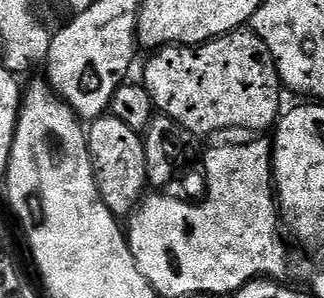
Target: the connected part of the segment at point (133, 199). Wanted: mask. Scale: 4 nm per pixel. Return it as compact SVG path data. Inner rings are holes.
M109 113L93 120L88 127L90 160L100 197L112 214L126 217L142 202L148 187L146 178L146 145L139 132L128 129L124 121L116 121Z

